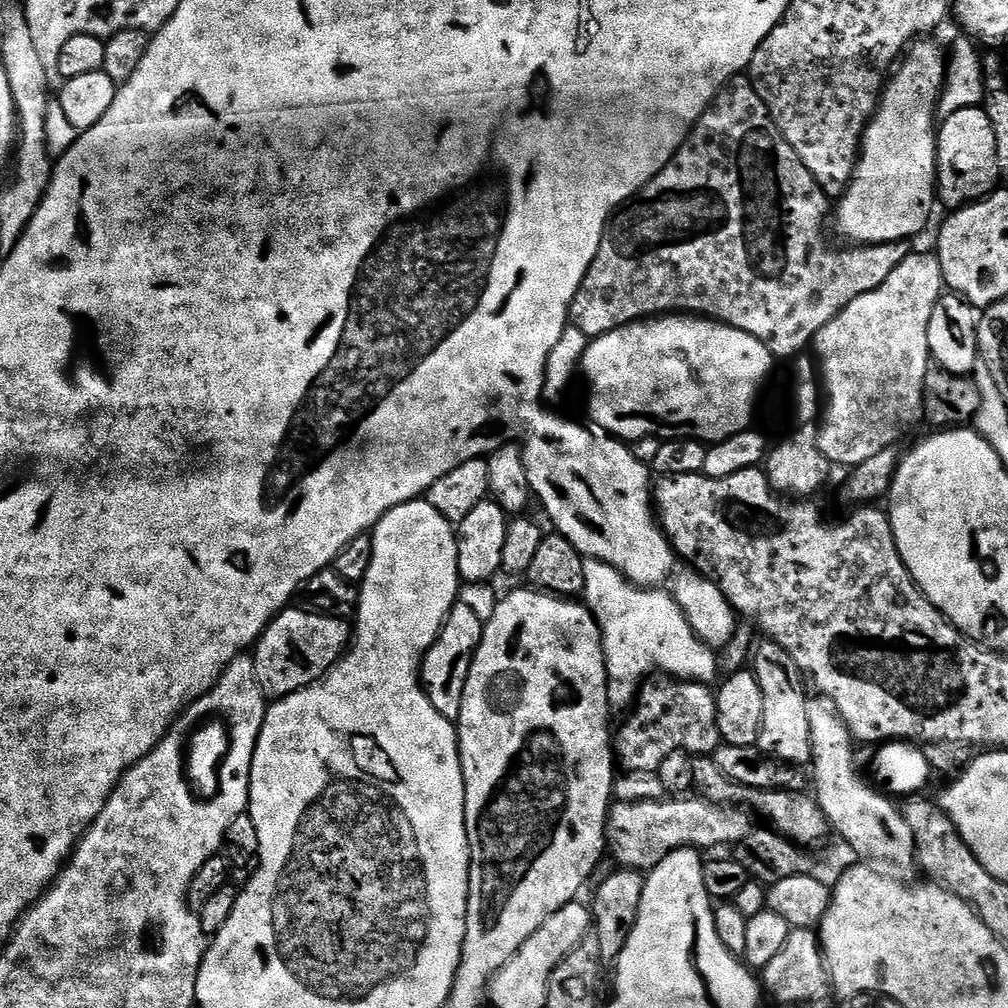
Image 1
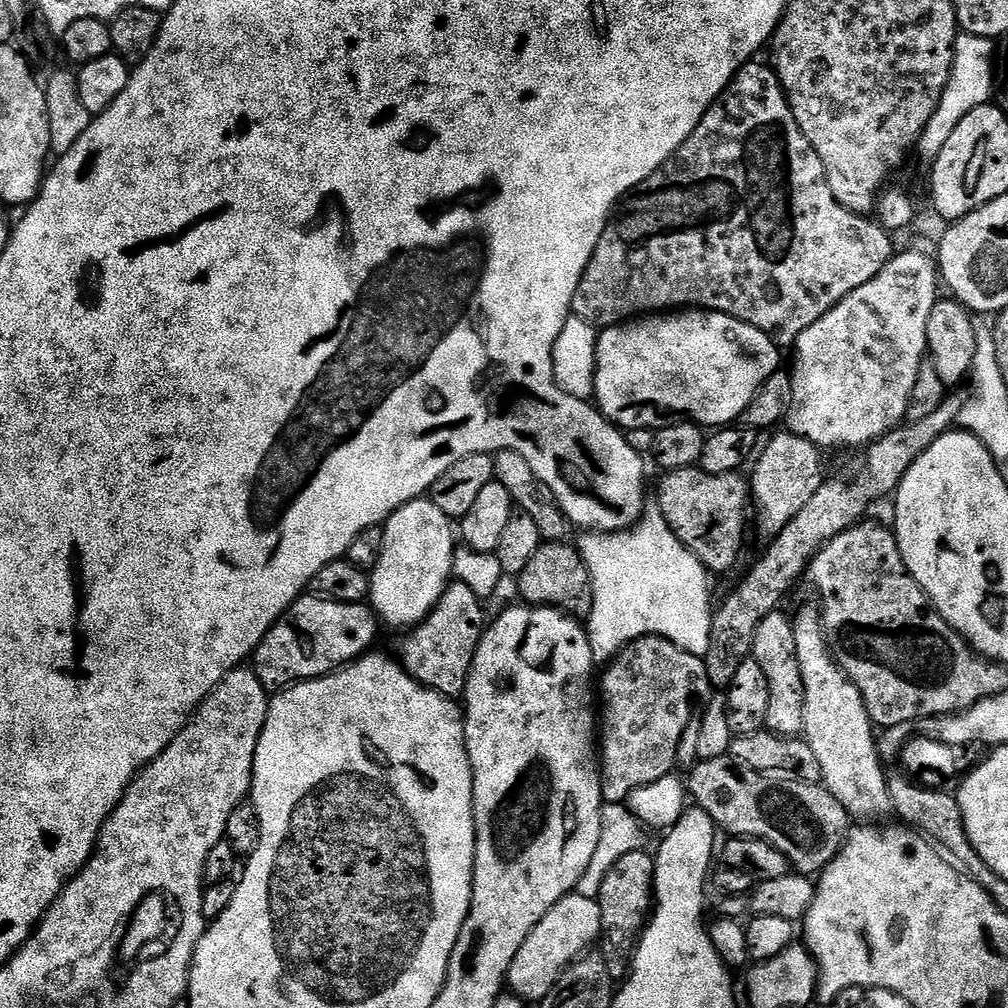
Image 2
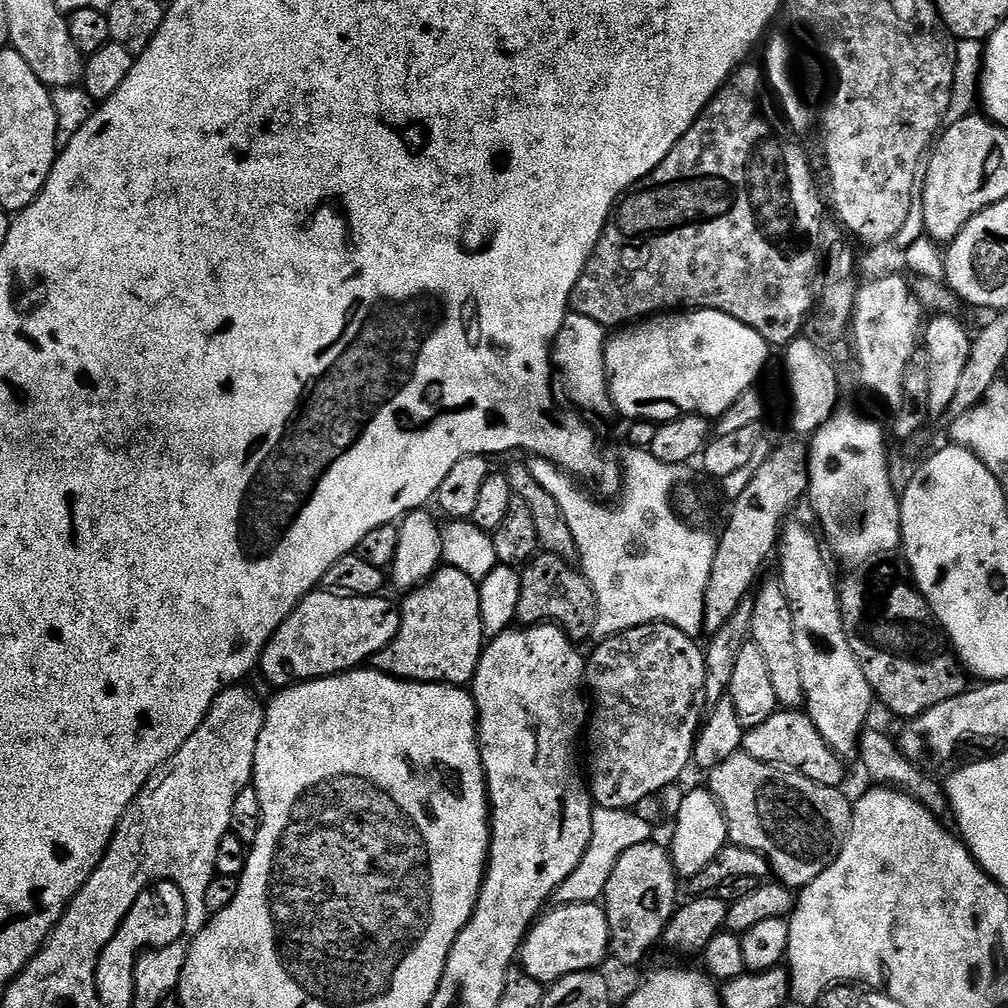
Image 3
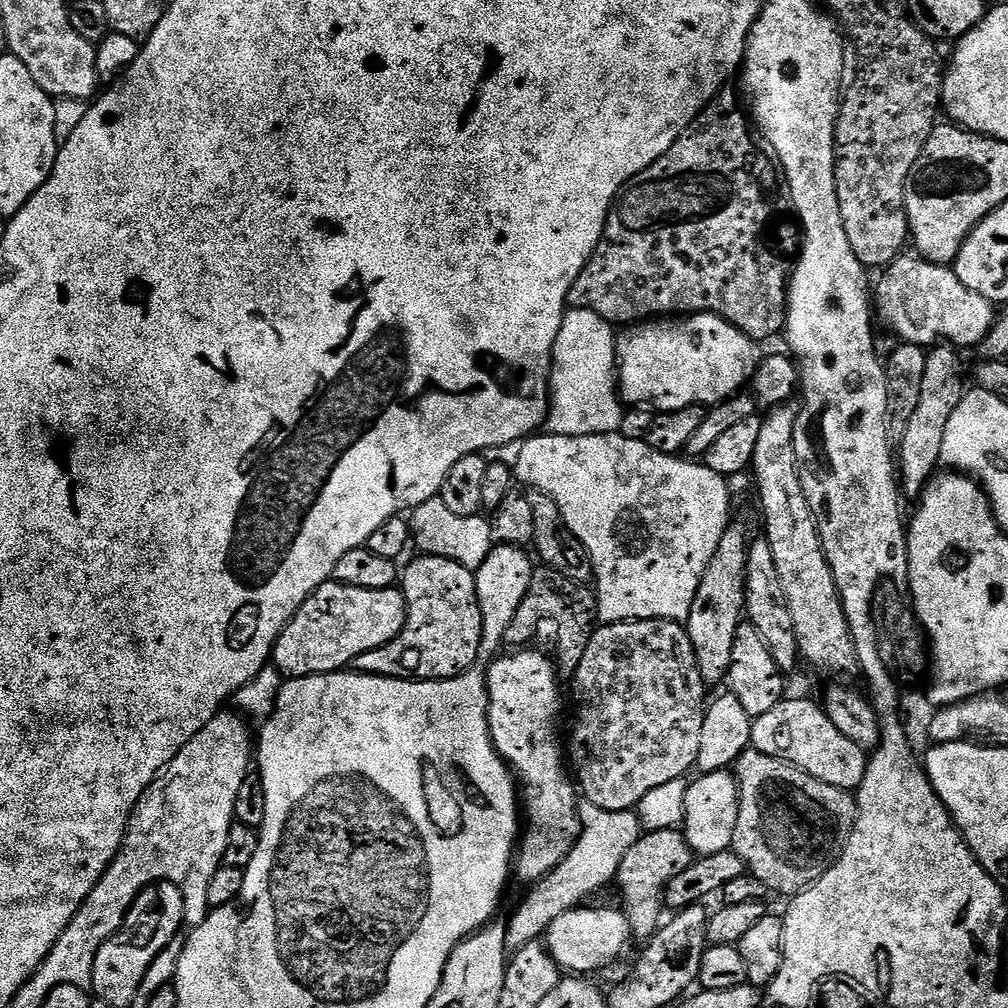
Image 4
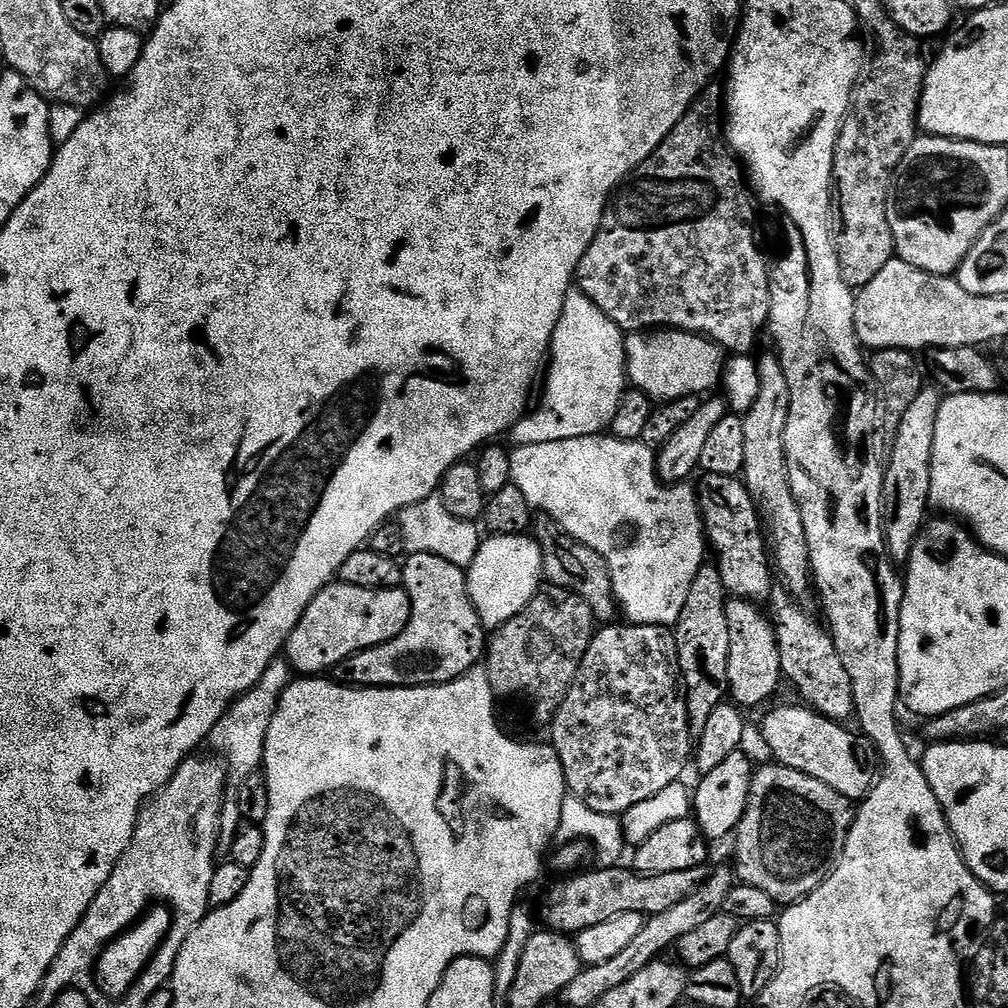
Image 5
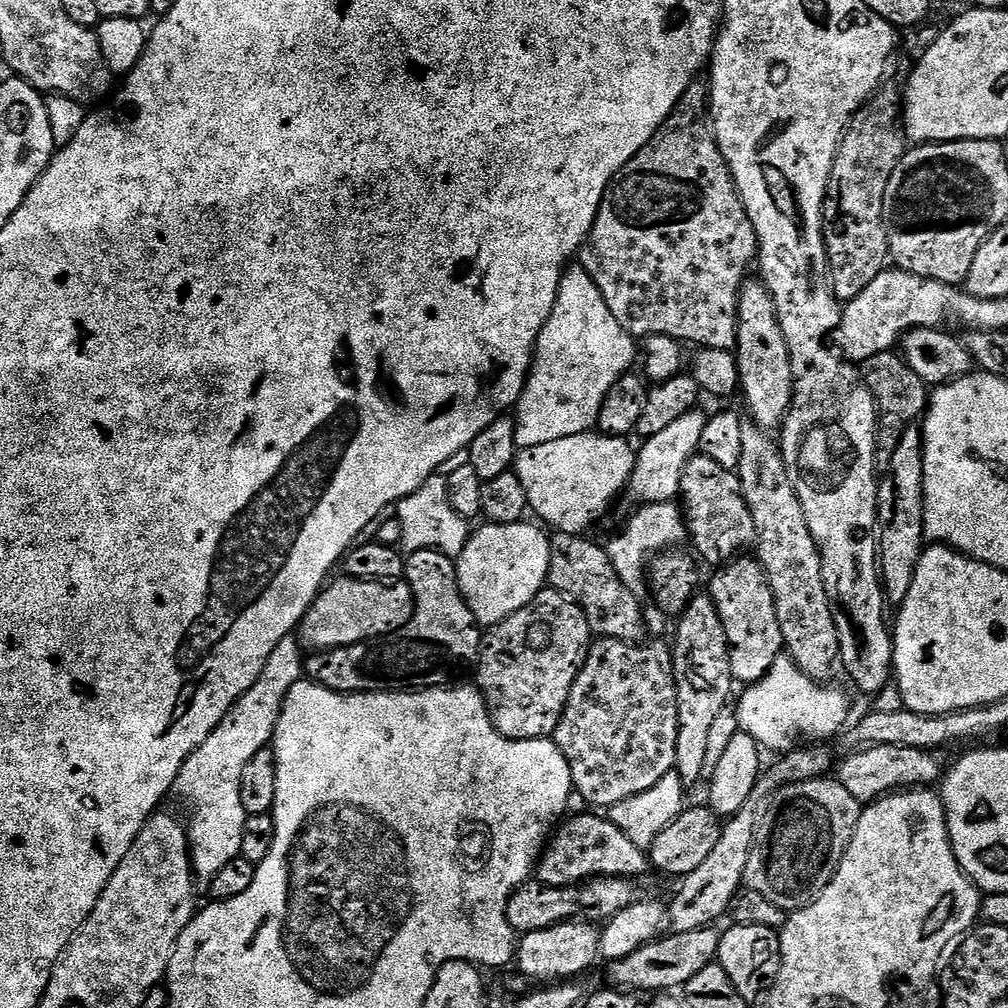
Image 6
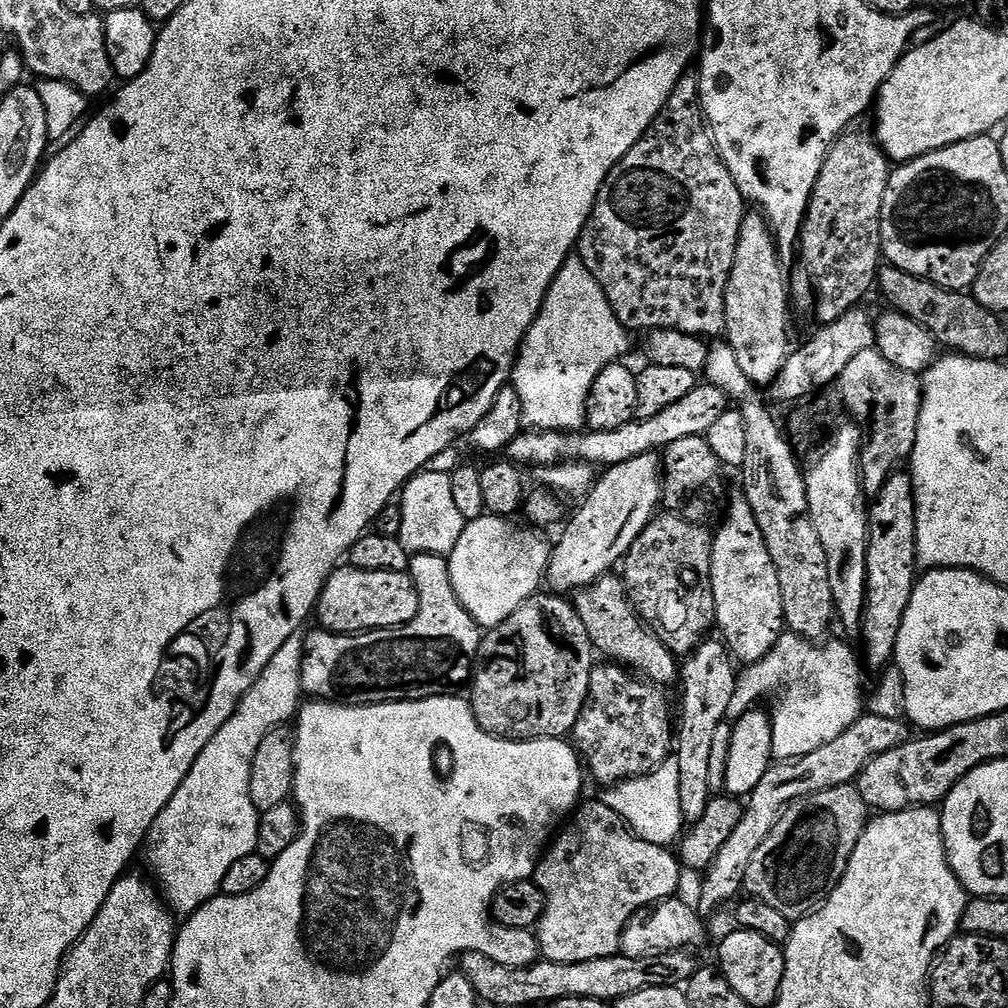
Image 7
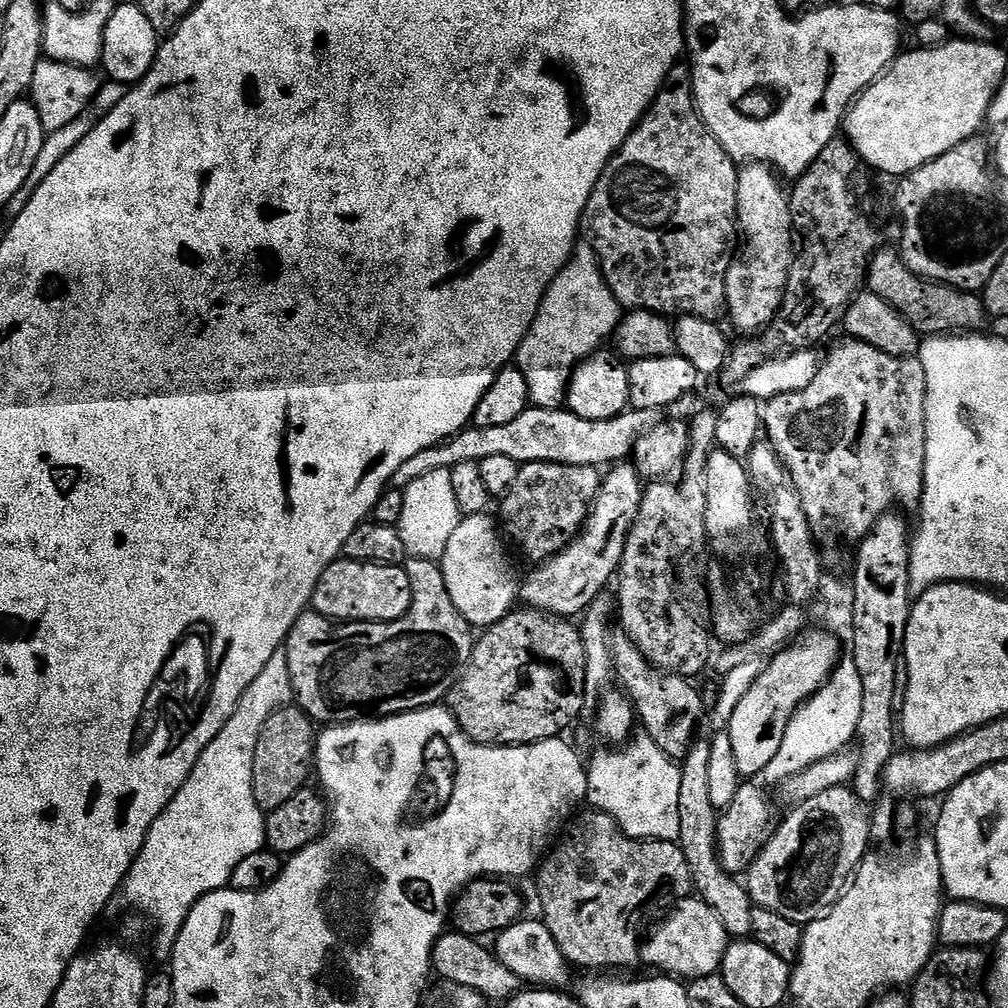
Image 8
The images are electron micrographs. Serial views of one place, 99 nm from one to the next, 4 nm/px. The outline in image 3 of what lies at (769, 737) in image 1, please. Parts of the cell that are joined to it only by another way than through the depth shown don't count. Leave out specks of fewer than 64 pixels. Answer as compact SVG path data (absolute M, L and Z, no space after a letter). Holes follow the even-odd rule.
M779 579L766 580L754 592L750 640L758 646L758 650L762 650L762 658L770 670L770 686L774 686L777 705L796 710L804 704L804 691L802 670L798 670L798 646L794 646L794 614Z

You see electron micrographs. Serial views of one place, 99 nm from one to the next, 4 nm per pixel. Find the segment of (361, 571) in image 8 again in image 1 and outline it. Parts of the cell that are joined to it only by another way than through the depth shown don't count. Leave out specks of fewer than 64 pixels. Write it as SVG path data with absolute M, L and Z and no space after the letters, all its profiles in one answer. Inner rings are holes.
M299 606L279 612L254 645L254 670L265 697L275 702L322 679L343 657L353 636L354 628L348 620L307 612Z

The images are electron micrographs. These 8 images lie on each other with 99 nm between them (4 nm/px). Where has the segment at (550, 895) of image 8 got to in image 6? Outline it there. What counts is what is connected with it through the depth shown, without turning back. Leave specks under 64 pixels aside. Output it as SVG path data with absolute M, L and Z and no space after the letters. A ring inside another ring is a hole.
M607 815L576 816L573 820L567 820L565 819L559 825L558 834L551 837L543 856L538 861L538 879L543 884L564 886L565 884L579 884L594 876L642 876L649 871L649 853L637 846ZM577 918L546 930L521 935L518 940L519 971L532 982L558 982L563 978L579 977L584 974L580 972L586 971L595 960L601 959L601 933L595 923Z

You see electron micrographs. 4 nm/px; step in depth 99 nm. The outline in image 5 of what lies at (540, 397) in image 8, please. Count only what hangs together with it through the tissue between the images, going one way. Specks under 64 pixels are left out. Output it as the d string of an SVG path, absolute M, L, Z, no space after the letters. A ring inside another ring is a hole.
M569 291L552 335L550 363L547 365L548 381L544 384L540 408L533 407L521 416L518 423L512 425L511 443L519 446L538 442L566 442L566 438L599 436L611 429L612 419L616 417L620 400L626 391L624 337L621 328L606 318L606 314L602 314L602 310L598 310L598 306L594 306L584 292Z

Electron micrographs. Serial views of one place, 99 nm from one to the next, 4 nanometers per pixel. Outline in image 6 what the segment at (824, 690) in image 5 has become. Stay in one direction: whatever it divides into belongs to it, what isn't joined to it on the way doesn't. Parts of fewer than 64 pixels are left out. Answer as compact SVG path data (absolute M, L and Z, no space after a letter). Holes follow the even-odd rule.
M746 430L744 432L742 462L738 469L740 489L744 492L744 497L754 518L758 548L760 544L758 559L764 565L764 571L768 573L768 584L771 585L772 593L776 598L776 613L782 626L787 655L813 680L828 682L831 681L832 671L838 668L840 639L838 638L834 605L831 598L828 597L828 587L824 581L824 559L820 556L820 548L806 522L802 502L796 493L796 481L781 445L777 441L775 444L768 437L771 435L767 431L759 431Z

